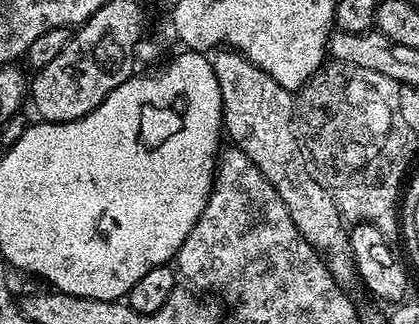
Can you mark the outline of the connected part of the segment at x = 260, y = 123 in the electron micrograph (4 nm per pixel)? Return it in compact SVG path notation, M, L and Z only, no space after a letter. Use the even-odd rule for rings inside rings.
M217 49L210 61L214 76L218 76L224 109L224 130L227 137L228 134L232 137L231 145L237 146L256 165L258 172L270 180L274 192L282 196L282 204L286 204L290 220L294 220L300 237L305 238L320 253L334 280L345 288L351 287L351 282L355 283L357 277L348 239L350 230L345 219L340 217L334 200L330 200L330 192L322 188L310 169L294 125L293 95L236 49Z

